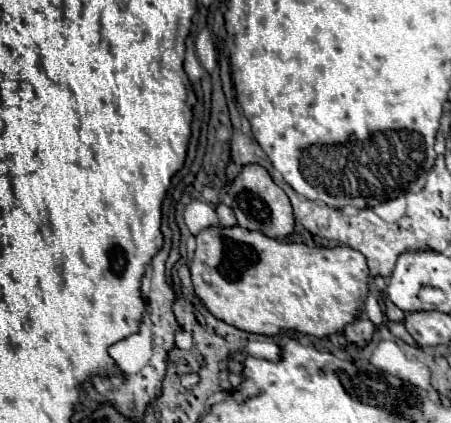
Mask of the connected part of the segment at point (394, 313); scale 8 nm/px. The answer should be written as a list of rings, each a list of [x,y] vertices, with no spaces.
[[[382,293],[382,301],[384,301],[384,305],[386,305],[386,317],[388,317],[390,321],[402,321],[402,319],[404,319],[404,311],[400,311],[400,309],[386,297],[386,293]]]

